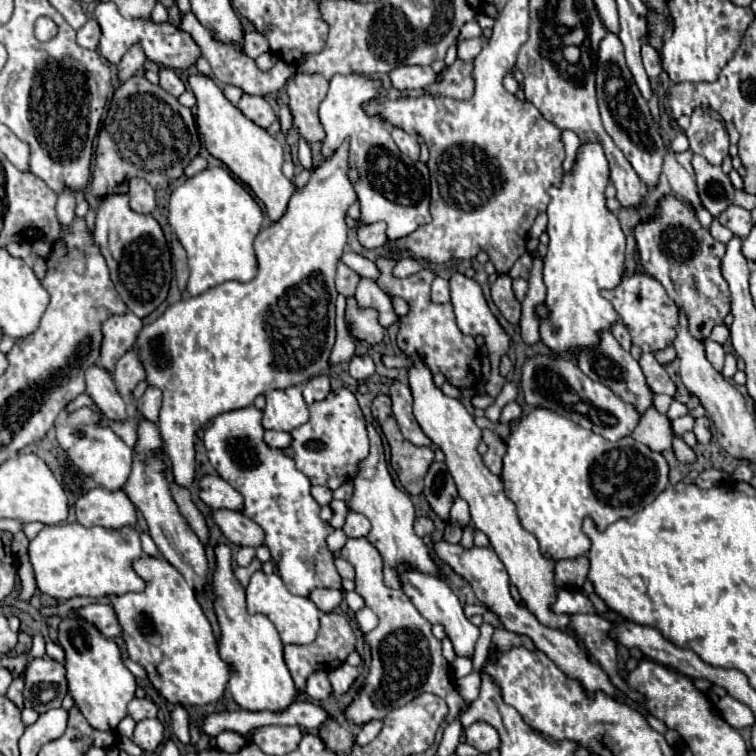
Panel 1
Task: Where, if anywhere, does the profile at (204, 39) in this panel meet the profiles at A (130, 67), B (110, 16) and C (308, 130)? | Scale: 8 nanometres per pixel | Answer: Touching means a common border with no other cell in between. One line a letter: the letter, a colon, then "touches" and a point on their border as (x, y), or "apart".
A: apart
B: touches (192, 39)
C: touches (288, 79)

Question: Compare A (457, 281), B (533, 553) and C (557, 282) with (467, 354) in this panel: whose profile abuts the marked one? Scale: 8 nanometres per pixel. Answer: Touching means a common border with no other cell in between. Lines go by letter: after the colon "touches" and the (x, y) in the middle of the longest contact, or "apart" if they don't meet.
A: touches (457, 324)
B: touches (423, 363)
C: apart

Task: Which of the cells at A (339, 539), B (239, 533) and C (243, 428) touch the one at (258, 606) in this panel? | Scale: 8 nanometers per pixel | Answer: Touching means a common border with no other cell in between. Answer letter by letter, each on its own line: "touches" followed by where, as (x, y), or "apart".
A: apart
B: apart
C: touches (287, 588)

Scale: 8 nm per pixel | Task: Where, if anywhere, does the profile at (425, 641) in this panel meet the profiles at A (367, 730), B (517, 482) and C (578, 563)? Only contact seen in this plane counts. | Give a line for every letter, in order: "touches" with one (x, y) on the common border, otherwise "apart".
A: touches (370, 720)
B: apart
C: apart

